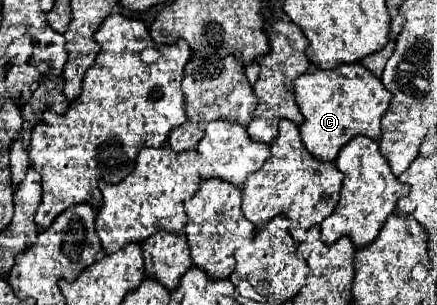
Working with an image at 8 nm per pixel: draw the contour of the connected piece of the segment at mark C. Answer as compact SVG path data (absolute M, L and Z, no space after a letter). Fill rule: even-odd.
M359 62L341 64L333 70L311 68L303 76L295 78L293 94L305 118L299 126L303 144L315 158L331 162L353 136L367 134L373 140L381 138L379 122L393 98L393 94L387 88L383 88L381 80Z

